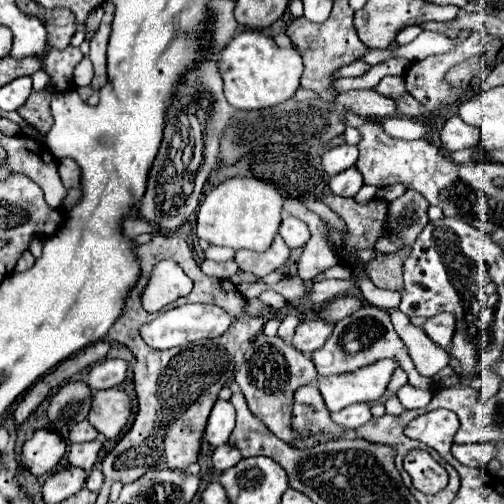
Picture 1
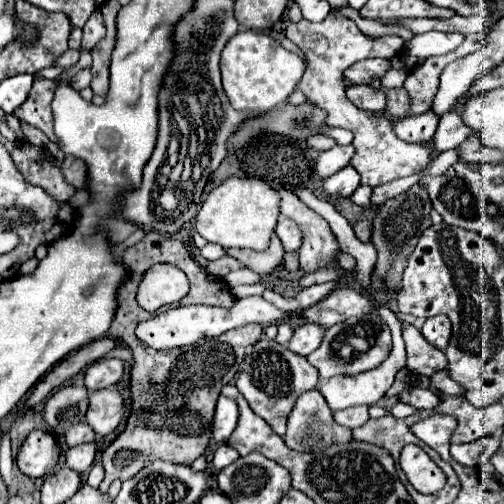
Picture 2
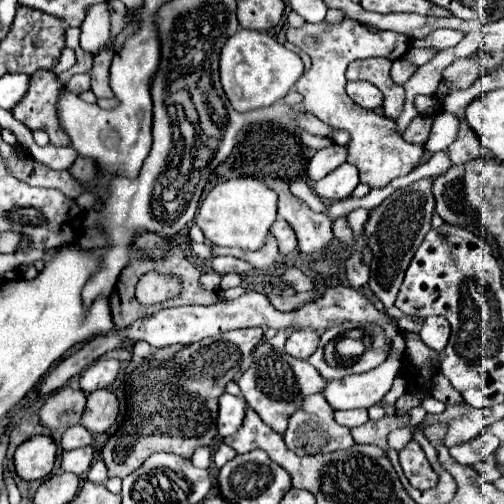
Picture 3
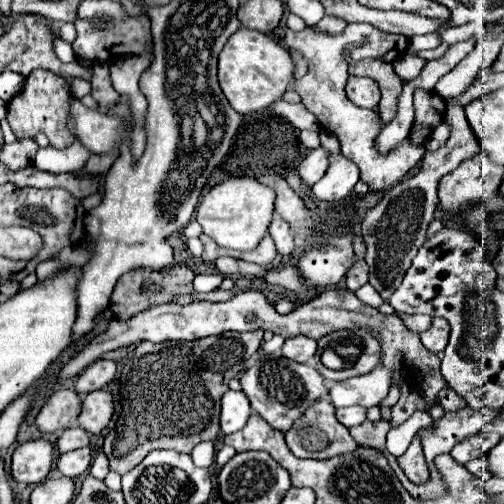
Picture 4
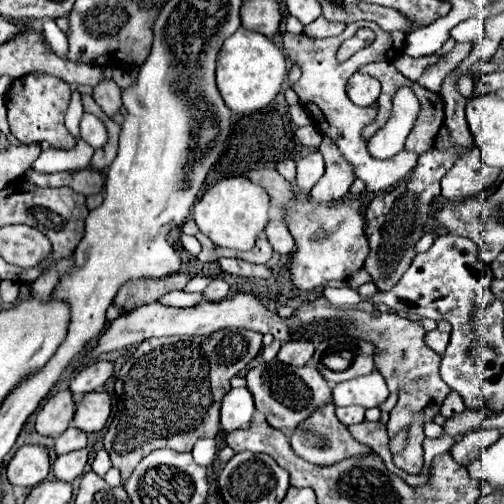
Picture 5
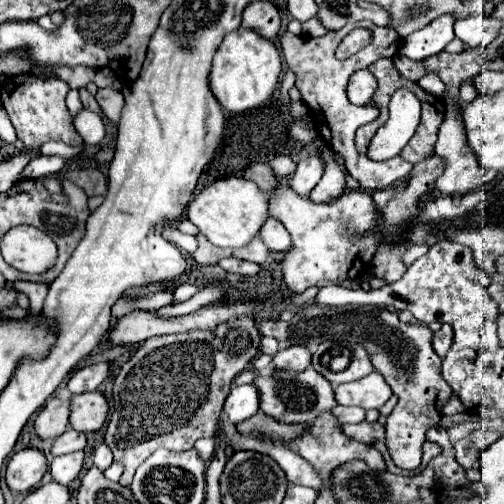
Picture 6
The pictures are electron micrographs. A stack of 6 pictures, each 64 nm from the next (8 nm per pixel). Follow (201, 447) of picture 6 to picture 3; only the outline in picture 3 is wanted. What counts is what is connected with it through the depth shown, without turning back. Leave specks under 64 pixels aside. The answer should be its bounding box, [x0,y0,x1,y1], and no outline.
[192,448,210,468]

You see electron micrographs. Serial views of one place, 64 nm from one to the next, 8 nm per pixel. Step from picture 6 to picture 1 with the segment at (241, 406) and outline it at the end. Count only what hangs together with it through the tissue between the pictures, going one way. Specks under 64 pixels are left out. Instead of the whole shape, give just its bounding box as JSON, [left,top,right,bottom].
[202,400,234,448]

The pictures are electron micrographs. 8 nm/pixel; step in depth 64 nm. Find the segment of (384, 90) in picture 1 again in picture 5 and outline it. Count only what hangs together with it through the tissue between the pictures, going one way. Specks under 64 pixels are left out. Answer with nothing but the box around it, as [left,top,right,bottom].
[392,54,438,80]

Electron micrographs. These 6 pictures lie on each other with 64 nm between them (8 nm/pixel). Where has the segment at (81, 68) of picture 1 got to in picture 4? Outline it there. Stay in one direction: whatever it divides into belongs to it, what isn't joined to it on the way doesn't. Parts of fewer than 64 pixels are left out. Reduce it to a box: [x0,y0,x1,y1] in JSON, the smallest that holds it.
[70,78,90,100]

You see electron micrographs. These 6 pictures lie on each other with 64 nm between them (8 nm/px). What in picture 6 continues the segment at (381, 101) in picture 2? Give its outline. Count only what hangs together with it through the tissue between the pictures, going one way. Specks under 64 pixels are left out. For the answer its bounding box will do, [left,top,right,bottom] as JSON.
[348,70,376,106]

